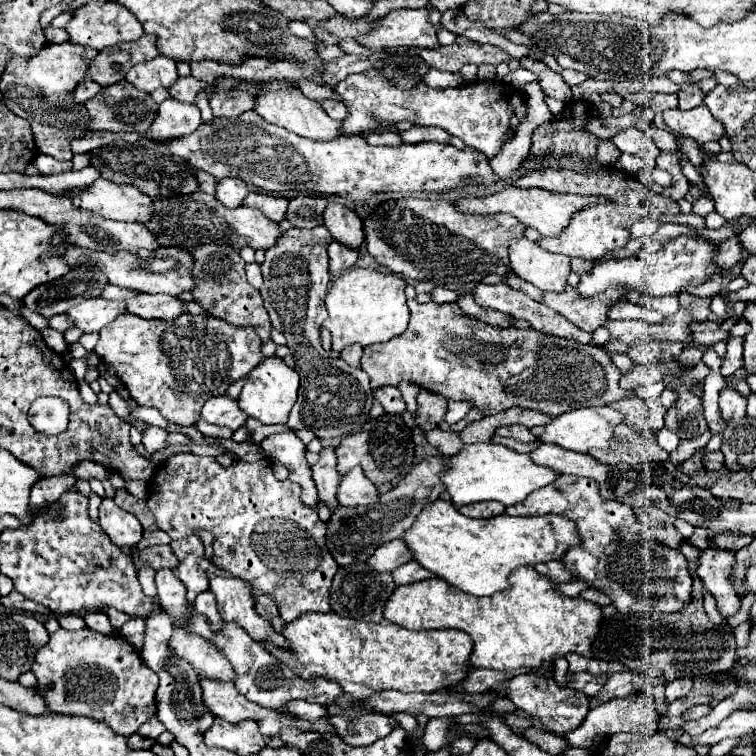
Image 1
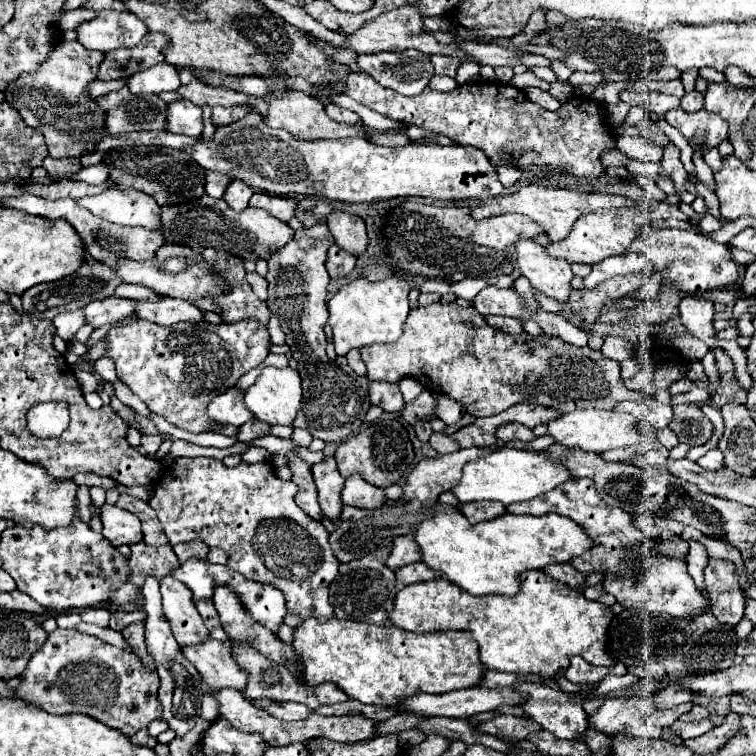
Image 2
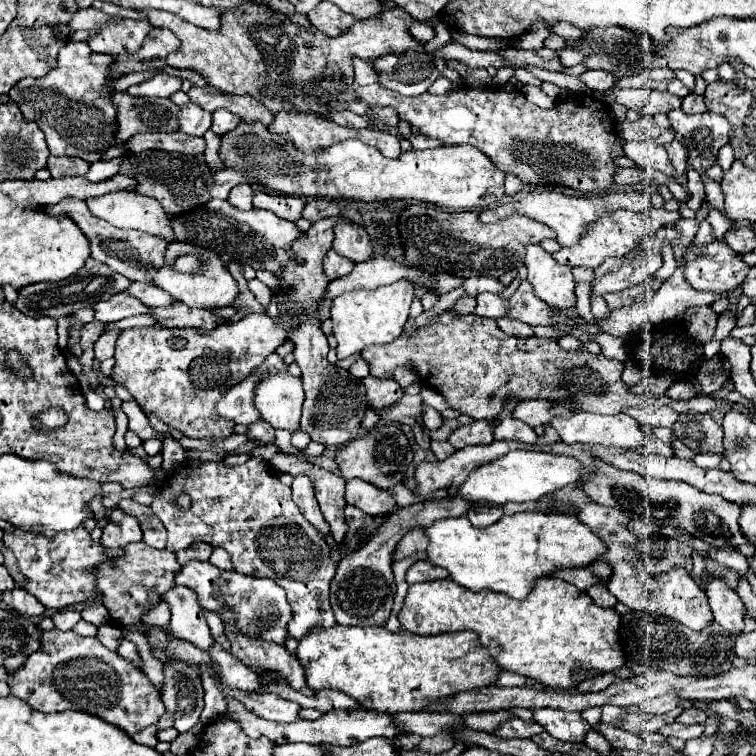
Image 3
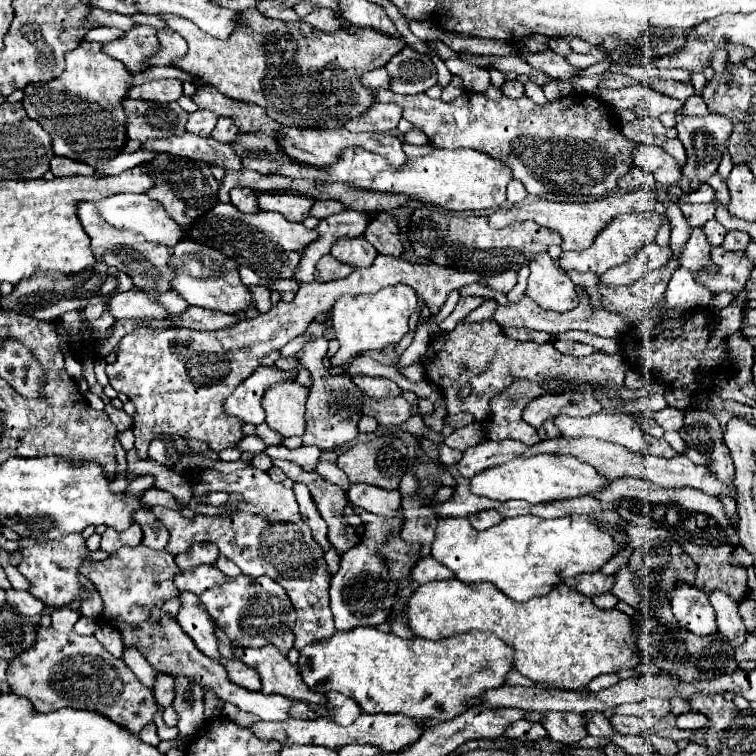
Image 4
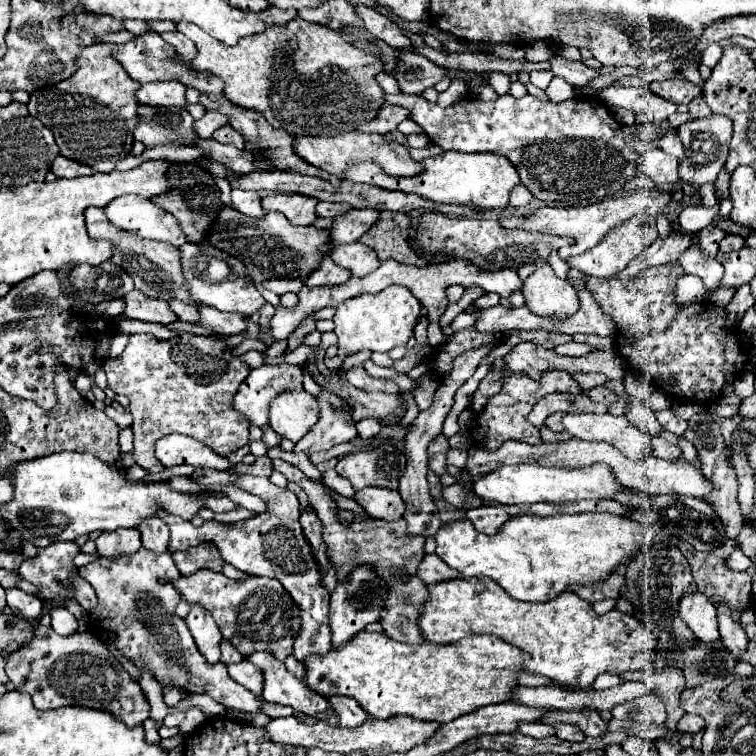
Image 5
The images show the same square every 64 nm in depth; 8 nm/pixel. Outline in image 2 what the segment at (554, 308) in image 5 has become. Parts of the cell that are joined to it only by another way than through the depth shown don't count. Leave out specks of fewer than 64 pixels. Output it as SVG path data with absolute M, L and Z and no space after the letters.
M520 240L516 244L516 268L530 280L530 284L546 296L564 302L570 296L570 264L550 256L540 244Z

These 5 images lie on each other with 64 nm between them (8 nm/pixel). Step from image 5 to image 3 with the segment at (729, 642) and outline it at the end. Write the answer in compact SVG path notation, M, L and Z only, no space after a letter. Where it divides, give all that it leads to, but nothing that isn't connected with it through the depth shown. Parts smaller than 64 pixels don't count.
M712 578L706 586L706 594L714 620L738 636L744 628L744 602L740 596L722 578Z

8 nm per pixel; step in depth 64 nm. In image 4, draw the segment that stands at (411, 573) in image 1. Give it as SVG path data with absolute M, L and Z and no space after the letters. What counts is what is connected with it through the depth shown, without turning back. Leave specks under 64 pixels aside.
M432 556L420 558L412 568L412 580L418 584L432 582L432 580L450 580L450 578L454 578L454 572L450 572L446 566L436 562Z

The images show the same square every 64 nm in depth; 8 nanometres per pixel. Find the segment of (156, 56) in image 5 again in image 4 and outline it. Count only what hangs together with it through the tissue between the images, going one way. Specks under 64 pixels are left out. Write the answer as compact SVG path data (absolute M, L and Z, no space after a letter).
M136 24L130 30L126 30L122 38L102 44L104 54L120 60L130 72L146 70L146 66L142 66L144 58L150 56L156 46L156 28L142 24Z

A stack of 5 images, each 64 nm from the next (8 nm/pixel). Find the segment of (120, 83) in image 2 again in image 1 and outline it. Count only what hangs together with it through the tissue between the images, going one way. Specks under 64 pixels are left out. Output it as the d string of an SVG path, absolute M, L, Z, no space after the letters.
M85 79L81 82L77 88L73 91L72 95L77 102L85 102L90 98L93 98L101 90L101 86L90 79Z

